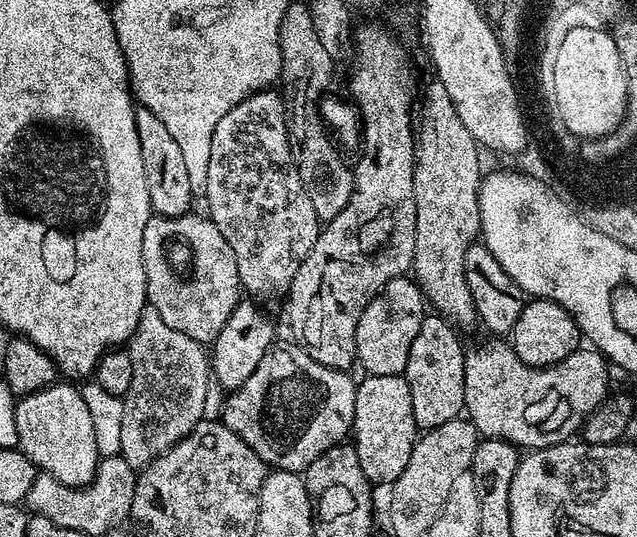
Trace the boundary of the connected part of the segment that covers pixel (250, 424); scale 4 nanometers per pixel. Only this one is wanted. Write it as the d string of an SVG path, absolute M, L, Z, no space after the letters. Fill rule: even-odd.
M273 345L262 356L258 368L237 390L231 391L224 402L222 423L232 429L250 449L257 453L269 467L278 470L303 472L331 446L341 445L349 437L354 420L357 379L351 378L348 370L337 370L323 366L311 357L303 345Z

